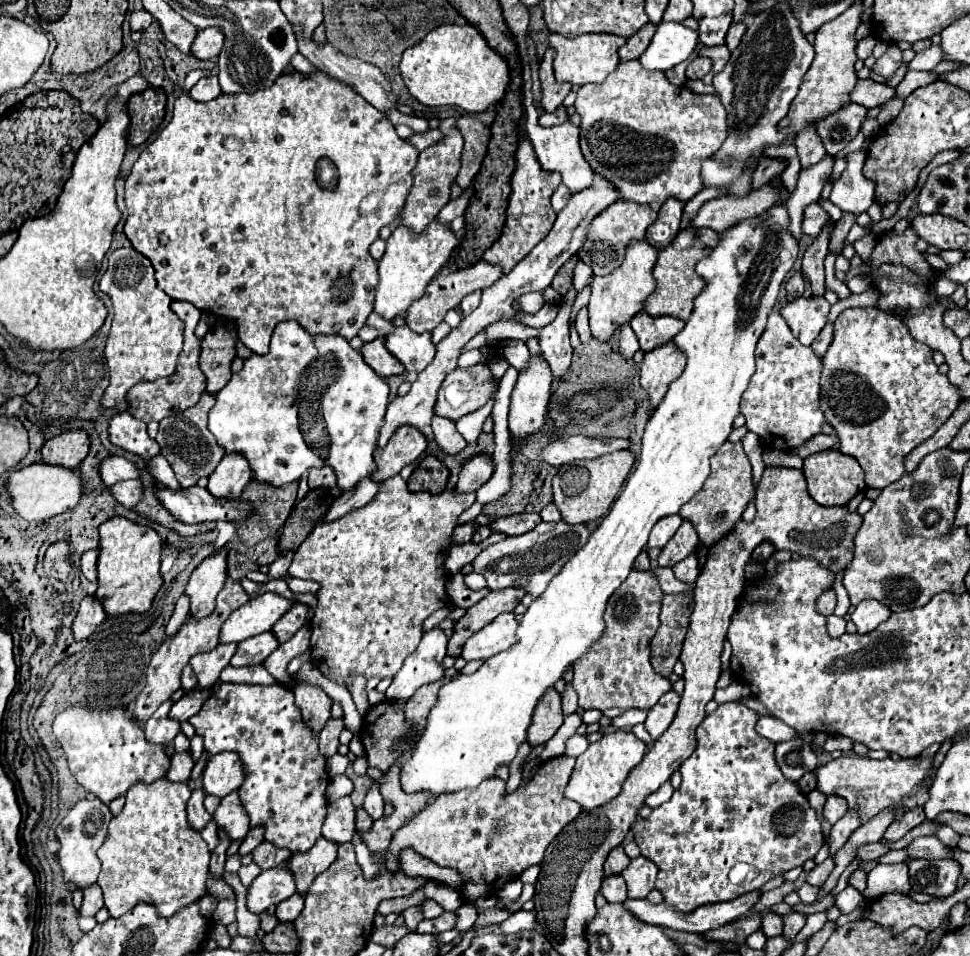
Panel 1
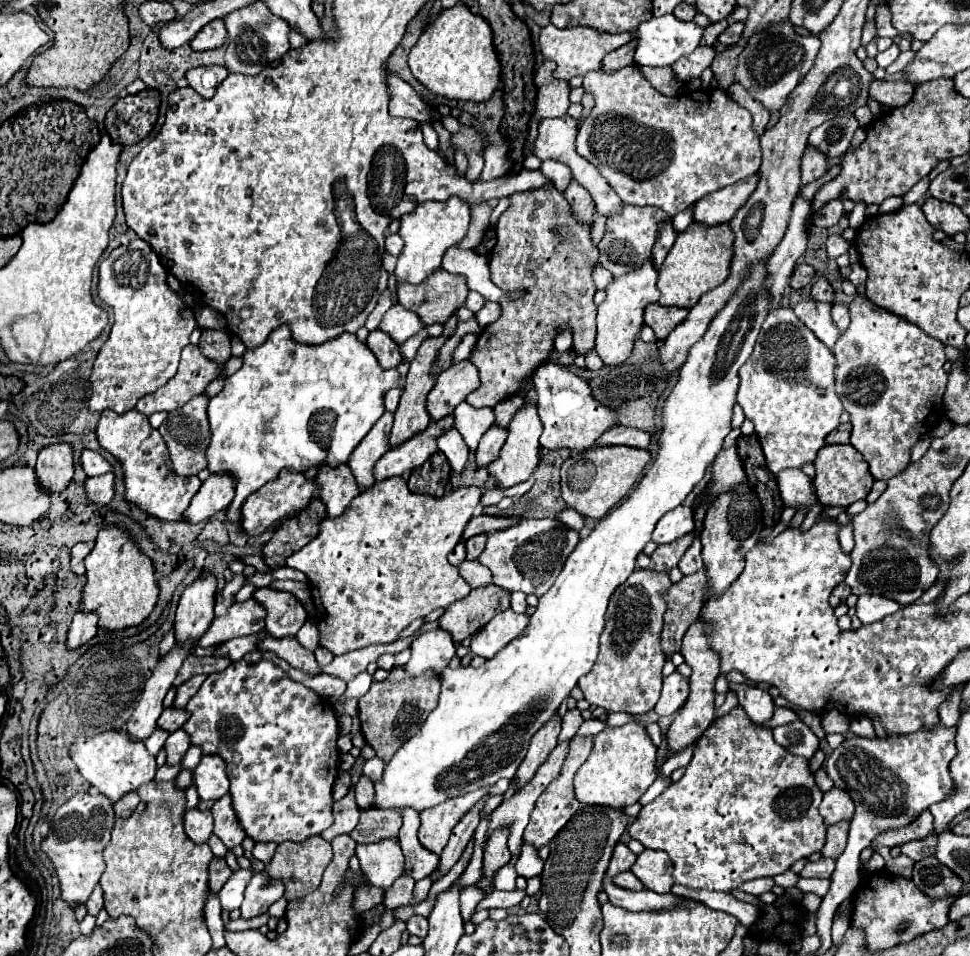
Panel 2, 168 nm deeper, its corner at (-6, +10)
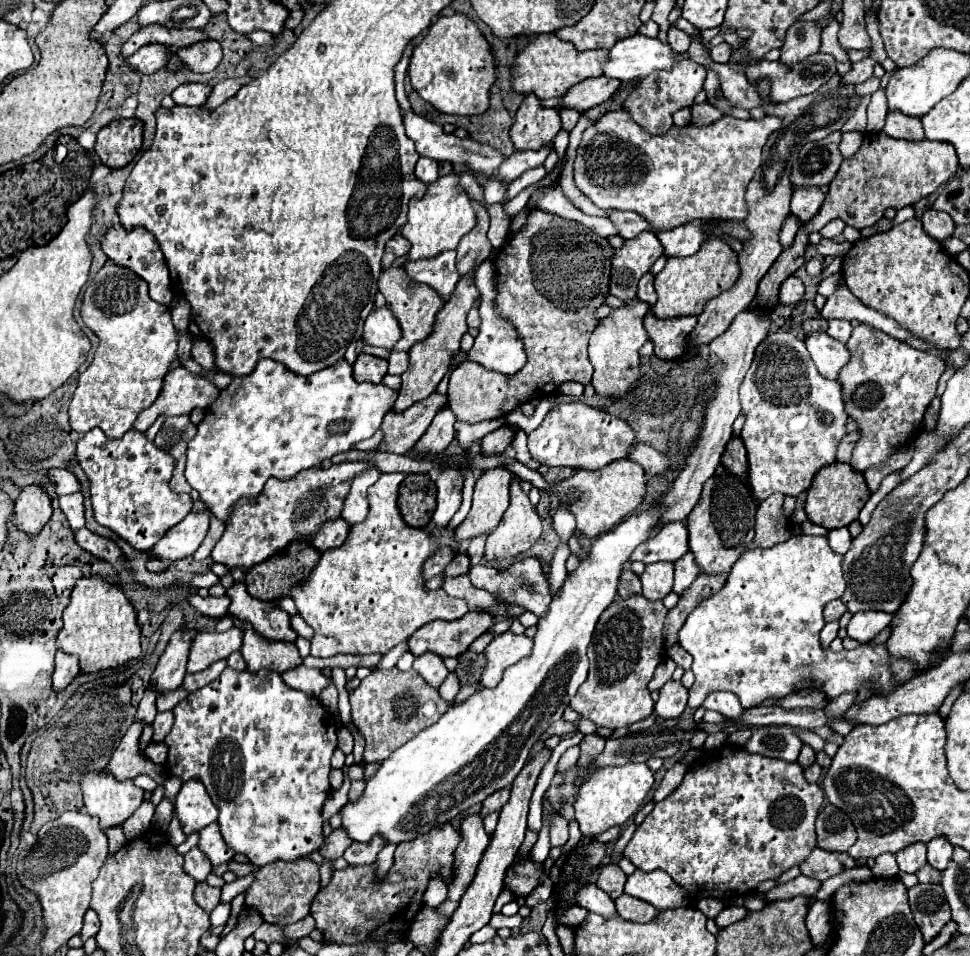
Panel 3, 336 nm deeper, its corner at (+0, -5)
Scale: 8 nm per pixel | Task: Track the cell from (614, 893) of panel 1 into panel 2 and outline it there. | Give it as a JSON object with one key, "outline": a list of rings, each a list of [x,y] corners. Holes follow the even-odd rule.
{"outline":[[[626,871],[626,873],[618,875],[618,877],[614,877],[612,881],[614,881],[618,887],[624,887],[624,889],[632,889],[632,891],[642,891],[642,889],[646,889],[646,887],[642,885],[642,881],[640,881],[638,877],[634,877],[630,871]]]}

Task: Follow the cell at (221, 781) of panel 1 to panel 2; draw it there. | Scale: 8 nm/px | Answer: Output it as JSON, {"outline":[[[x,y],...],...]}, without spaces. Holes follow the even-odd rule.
{"outline":[[[202,757],[200,765],[192,773],[192,779],[202,801],[218,801],[228,793],[230,781],[226,777],[226,763],[222,763],[222,757]]]}

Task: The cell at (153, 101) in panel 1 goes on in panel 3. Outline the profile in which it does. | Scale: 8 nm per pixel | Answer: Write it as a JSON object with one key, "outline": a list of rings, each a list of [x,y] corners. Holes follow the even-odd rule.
{"outline":[[[136,118],[112,120],[98,132],[96,154],[108,168],[122,168],[138,154],[142,148],[144,126]]]}

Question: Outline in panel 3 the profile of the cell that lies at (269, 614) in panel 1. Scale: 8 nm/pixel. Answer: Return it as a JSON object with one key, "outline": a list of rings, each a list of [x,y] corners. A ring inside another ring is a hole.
{"outline":[[[236,626],[226,632],[198,632],[190,648],[188,672],[200,672],[212,662],[238,652],[242,646],[242,636],[242,630]]]}

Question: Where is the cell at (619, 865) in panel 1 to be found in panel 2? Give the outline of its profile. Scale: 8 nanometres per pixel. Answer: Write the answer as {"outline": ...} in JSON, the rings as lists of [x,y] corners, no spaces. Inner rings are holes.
{"outline":[[[618,843],[614,847],[614,853],[612,853],[612,861],[610,861],[610,867],[606,869],[606,877],[616,877],[624,871],[628,871],[636,861],[636,855],[624,845],[624,843]]]}

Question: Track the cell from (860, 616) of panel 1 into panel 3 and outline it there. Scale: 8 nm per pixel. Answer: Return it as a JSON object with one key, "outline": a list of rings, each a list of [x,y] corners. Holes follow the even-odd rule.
{"outline":[[[876,610],[858,612],[852,616],[852,620],[848,624],[848,636],[862,644],[870,642],[878,632],[882,632],[886,626],[890,626],[892,618],[894,618],[892,614],[876,612]]]}

